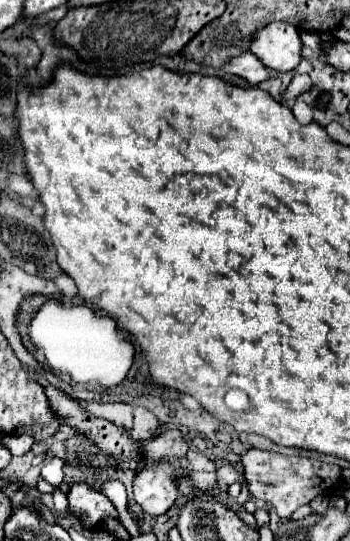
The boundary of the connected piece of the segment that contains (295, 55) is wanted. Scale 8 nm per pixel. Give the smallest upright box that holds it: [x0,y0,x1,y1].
[251,23,301,73]

